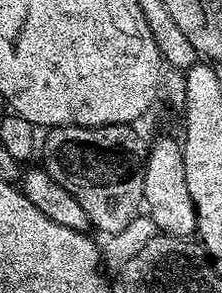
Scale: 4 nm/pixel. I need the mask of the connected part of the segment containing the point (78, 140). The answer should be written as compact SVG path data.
M125 123L107 127L55 127L40 143L41 166L56 185L64 185L76 197L80 209L88 213L90 227L103 231L106 237L124 229L144 203L142 186L148 143L134 130Z

